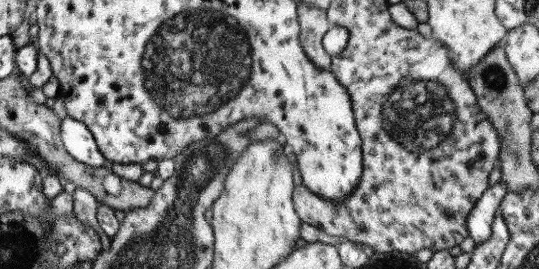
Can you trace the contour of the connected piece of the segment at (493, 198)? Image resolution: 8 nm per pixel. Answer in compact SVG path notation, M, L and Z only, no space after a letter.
M497 182L482 194L469 216L467 216L468 234L473 238L475 245L489 239L495 214L499 210L501 199L506 194L507 186L505 186L505 182Z

